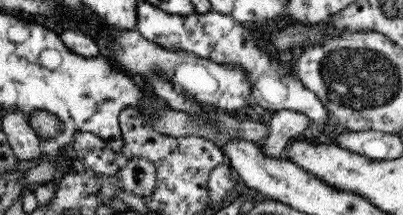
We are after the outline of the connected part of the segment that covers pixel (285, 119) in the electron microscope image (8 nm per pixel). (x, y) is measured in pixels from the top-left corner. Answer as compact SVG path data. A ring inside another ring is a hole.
M289 109L274 111L265 115L269 132L262 141L263 153L268 158L281 159L282 152L286 149L290 139L298 138L310 125L310 118L304 113L296 113Z

